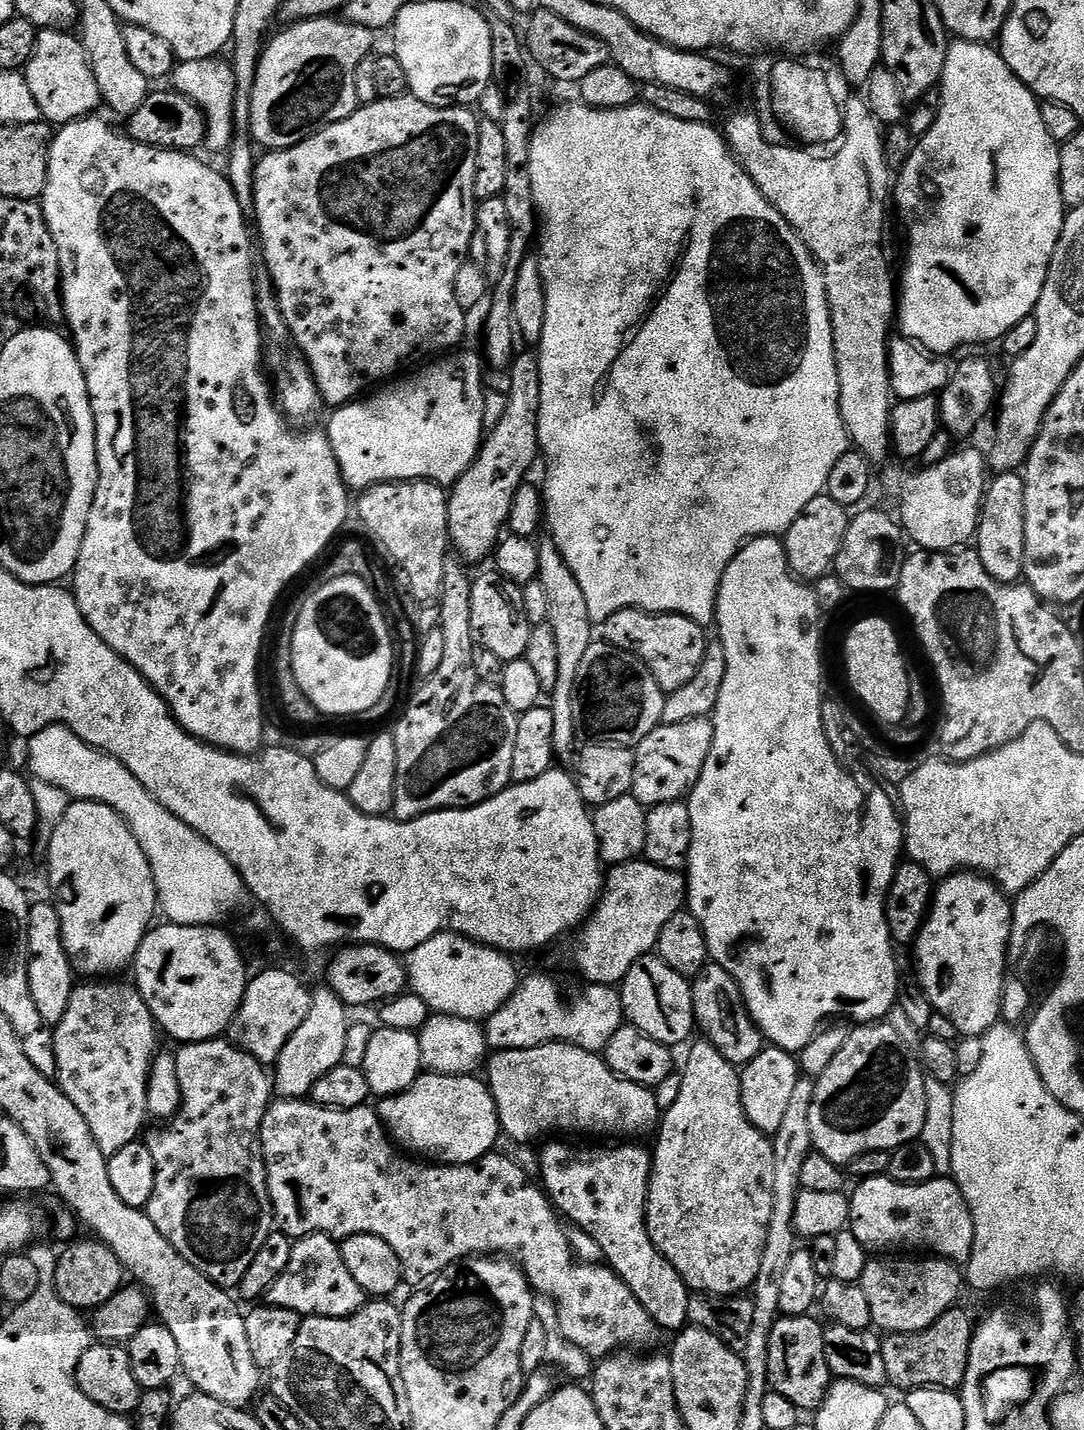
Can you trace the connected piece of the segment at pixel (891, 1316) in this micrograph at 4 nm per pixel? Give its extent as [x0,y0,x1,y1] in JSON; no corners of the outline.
[858,1258,966,1334]

